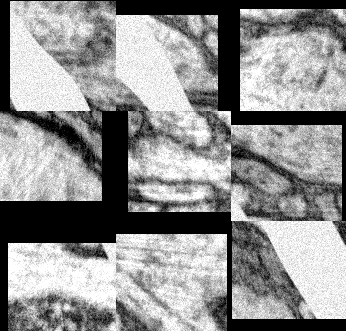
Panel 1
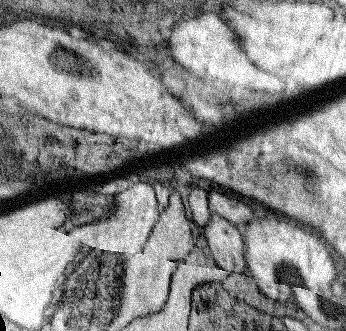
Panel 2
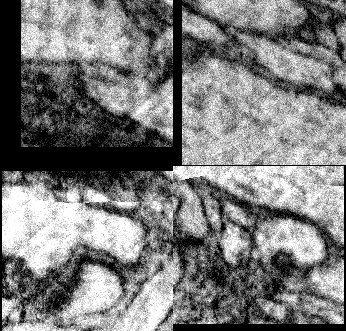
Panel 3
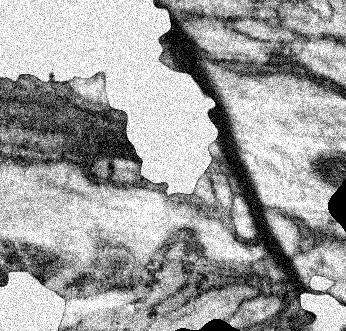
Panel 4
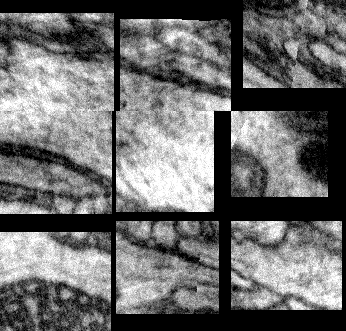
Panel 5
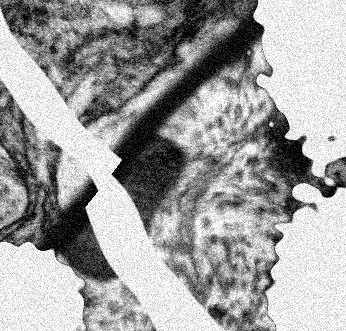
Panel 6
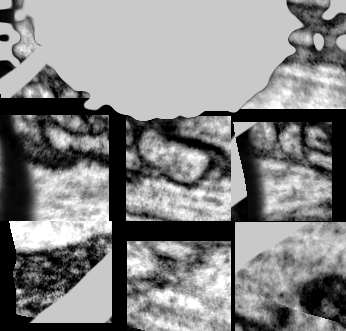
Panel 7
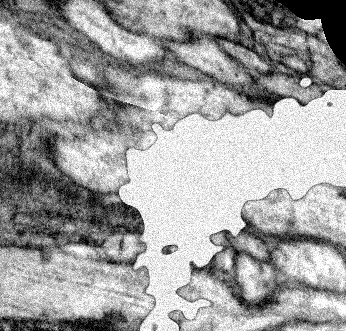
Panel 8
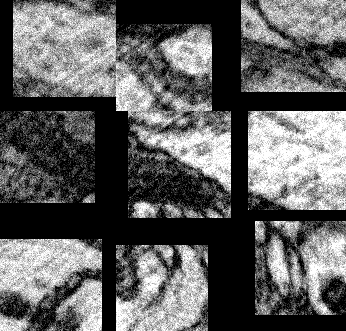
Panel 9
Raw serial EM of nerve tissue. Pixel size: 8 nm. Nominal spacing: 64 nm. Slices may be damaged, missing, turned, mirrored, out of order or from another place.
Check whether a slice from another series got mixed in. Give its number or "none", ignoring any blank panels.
6

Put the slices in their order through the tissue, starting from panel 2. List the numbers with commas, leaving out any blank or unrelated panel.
2, 9, 3, 4, 8, 1, 7, 5

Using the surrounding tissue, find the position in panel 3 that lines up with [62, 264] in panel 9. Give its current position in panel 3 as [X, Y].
[55, 228]

